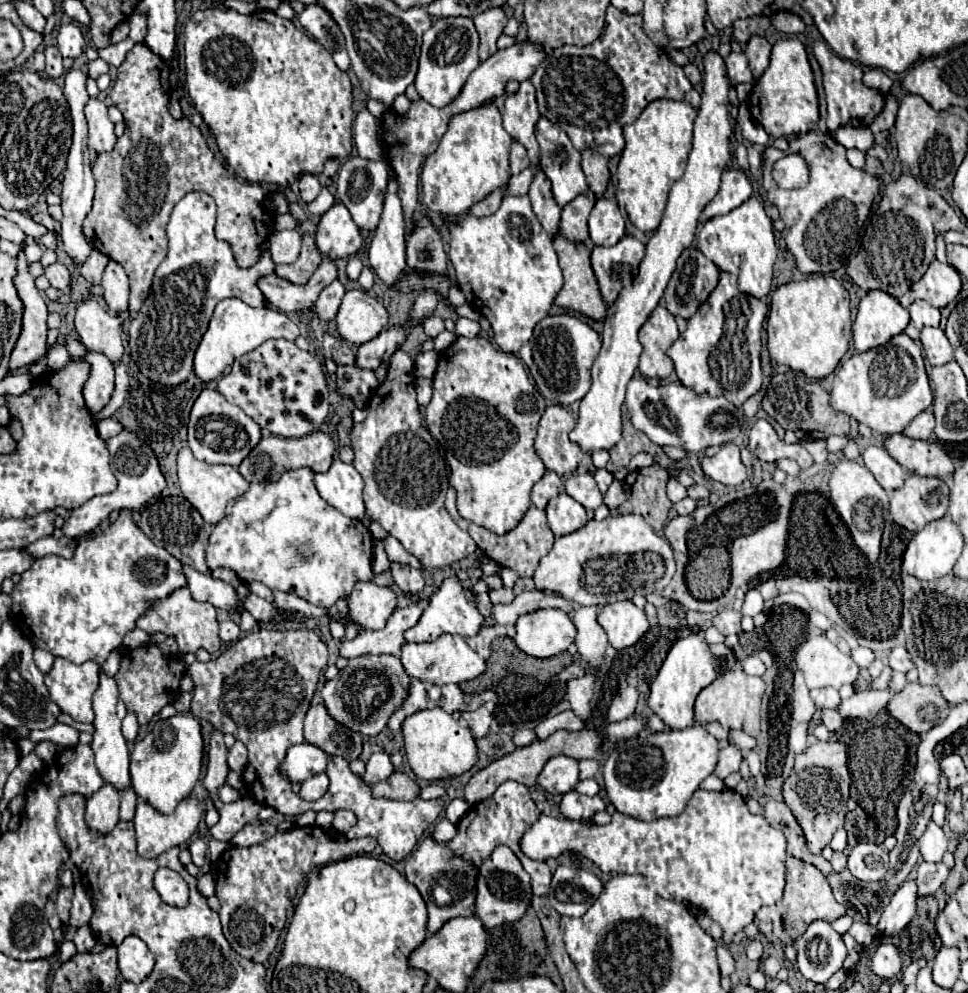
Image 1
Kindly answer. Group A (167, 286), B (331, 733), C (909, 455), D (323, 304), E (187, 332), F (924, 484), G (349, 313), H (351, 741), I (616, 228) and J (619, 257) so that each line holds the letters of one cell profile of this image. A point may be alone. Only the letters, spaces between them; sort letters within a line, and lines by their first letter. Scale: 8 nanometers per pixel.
A E
B H
C
D
F
G
I
J

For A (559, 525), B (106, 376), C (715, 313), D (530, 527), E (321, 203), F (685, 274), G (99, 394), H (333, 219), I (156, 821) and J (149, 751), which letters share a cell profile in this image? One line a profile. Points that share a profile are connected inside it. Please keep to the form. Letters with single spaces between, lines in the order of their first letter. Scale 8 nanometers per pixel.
A
B G
C
D
E
F
H
I
J

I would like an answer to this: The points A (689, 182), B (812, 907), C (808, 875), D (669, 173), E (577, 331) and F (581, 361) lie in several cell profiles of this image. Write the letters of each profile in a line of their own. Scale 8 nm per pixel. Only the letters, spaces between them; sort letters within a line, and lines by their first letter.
A
B C
D
E F

